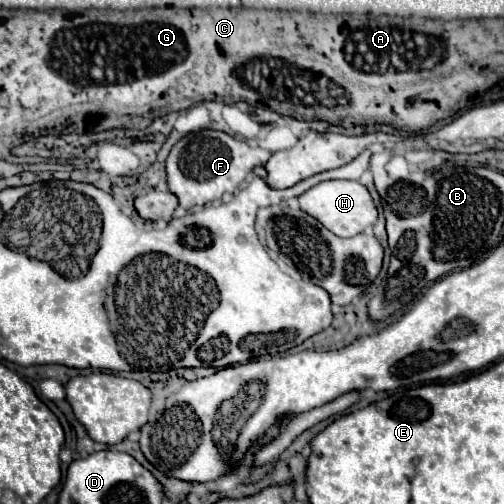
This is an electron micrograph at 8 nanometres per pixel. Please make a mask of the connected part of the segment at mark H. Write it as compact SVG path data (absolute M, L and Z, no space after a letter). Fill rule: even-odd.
M326 180L326 182L320 182L314 188L300 194L298 204L306 214L314 216L330 232L334 232L336 236L342 236L342 238L356 236L356 234L368 230L378 220L378 212L376 212L376 206L372 202L370 192L360 182L354 182L354 180Z

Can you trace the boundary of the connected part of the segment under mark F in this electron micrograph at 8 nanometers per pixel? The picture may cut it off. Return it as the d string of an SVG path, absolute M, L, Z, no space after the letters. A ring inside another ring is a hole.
M200 130L196 134L184 136L170 150L166 160L168 188L178 196L180 206L184 206L186 210L204 206L206 202L220 200L224 192L234 192L234 188L246 178L246 174L256 166L266 164L270 156L270 150L250 146L248 142L238 140L230 134L218 130Z

